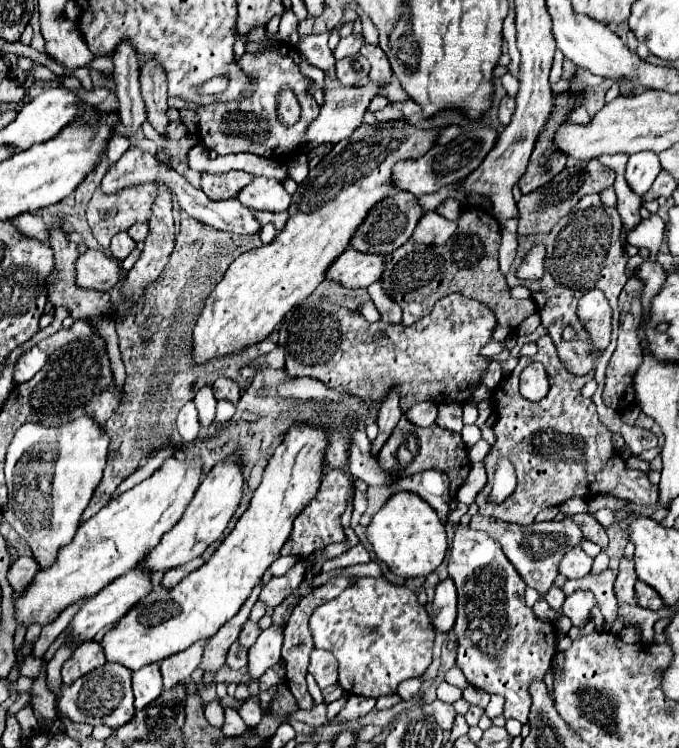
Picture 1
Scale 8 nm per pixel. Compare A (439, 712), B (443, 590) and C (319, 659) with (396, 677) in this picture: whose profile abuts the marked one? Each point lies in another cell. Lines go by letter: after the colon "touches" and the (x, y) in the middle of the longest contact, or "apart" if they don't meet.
A: apart
B: touches (433, 627)
C: touches (334, 659)

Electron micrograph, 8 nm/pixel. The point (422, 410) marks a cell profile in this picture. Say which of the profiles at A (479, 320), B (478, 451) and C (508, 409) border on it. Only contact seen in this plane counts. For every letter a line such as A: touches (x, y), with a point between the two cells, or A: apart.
A: touches (421, 401)
B: apart
C: apart

